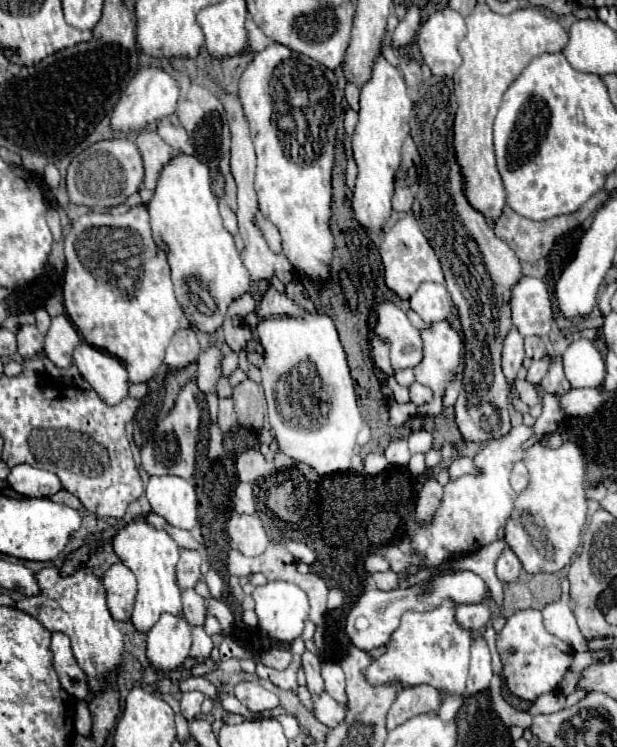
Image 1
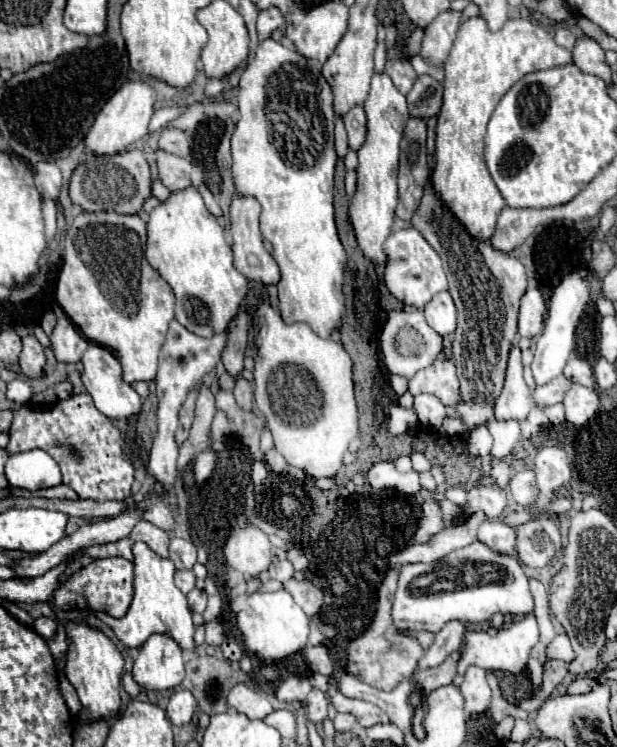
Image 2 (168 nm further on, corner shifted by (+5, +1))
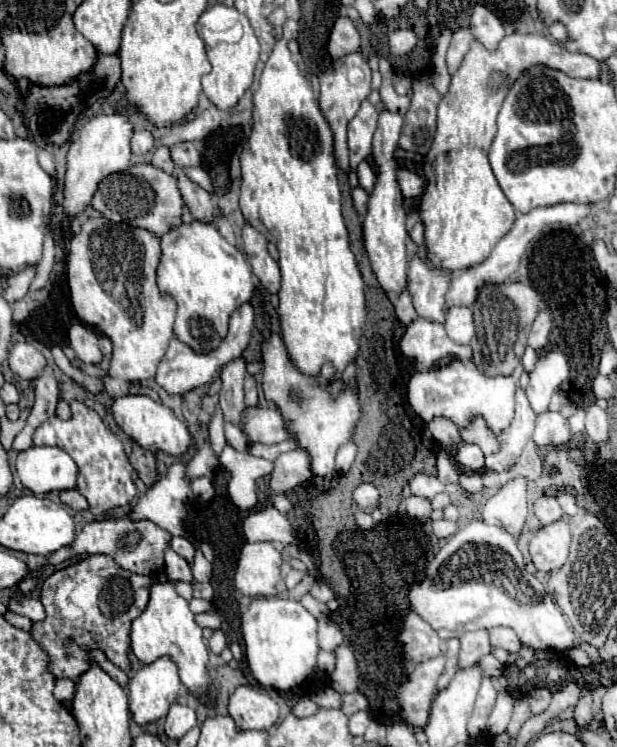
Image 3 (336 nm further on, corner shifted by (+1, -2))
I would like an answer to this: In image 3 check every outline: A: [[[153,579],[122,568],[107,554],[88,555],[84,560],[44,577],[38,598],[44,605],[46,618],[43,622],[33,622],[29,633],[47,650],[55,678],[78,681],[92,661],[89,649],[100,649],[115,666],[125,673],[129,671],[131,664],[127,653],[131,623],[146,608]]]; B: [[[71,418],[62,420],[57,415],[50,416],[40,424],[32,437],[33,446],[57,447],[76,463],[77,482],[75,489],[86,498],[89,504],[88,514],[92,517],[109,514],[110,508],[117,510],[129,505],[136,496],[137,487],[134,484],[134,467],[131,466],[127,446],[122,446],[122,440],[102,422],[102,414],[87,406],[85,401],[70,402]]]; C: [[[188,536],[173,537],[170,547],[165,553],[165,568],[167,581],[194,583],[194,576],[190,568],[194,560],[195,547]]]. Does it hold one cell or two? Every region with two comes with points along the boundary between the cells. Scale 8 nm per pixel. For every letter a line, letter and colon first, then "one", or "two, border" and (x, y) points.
A: one
B: one
C: two, border (171, 546), (171, 549), (190, 565)

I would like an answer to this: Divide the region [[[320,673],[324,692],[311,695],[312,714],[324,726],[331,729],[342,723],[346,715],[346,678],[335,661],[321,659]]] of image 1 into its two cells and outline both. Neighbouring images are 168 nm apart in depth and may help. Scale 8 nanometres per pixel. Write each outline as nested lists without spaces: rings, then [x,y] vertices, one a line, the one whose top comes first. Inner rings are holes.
[[[321,659],[320,673],[325,693],[329,694],[339,704],[346,705],[346,678],[338,663]]]
[[[325,691],[318,695],[312,694],[311,700],[313,700],[312,714],[324,726],[331,729],[342,723],[346,715],[346,705],[339,704]]]

